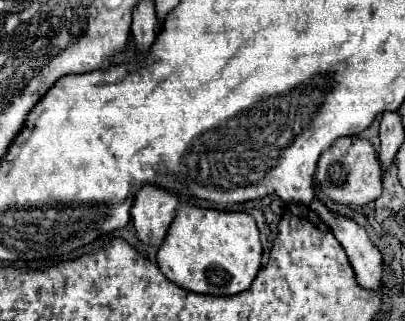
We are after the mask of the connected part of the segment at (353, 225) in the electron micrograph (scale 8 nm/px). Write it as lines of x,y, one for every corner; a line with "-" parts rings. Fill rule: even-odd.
313,198
309,208
321,216
321,220
331,228
335,238
345,248
349,262
357,274
357,282
367,290
373,290
375,286
379,286
381,284
381,252
371,242
367,232
351,218
335,216
319,198

